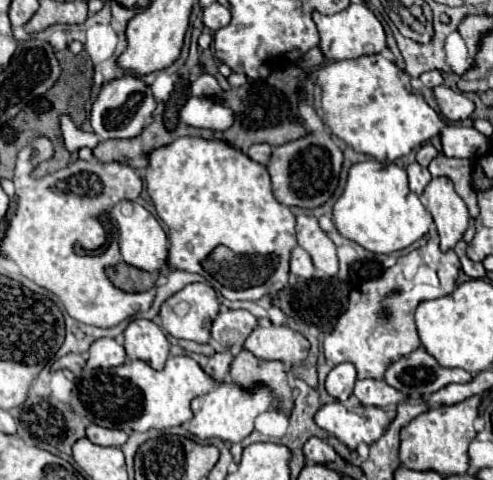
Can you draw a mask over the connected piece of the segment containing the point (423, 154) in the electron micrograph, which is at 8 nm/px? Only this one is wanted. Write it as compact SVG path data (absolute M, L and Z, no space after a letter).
M426 142L424 146L418 148L418 152L416 152L416 162L418 162L420 166L428 166L428 162L430 162L434 156L438 156L438 150L436 150L430 142Z

